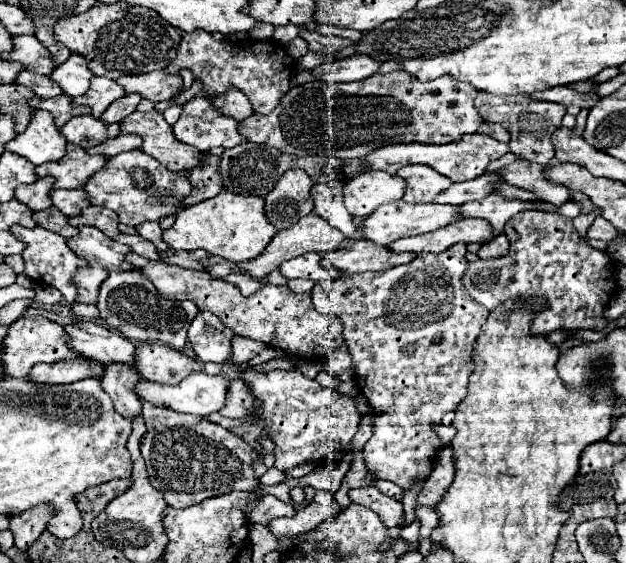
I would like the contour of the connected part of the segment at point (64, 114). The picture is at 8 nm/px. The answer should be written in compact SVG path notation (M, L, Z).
M59 95L59 97L51 97L51 99L33 97L29 103L31 103L31 109L45 109L45 111L49 111L53 115L57 127L63 127L69 119L85 113L83 107L71 107L71 99L67 95Z

